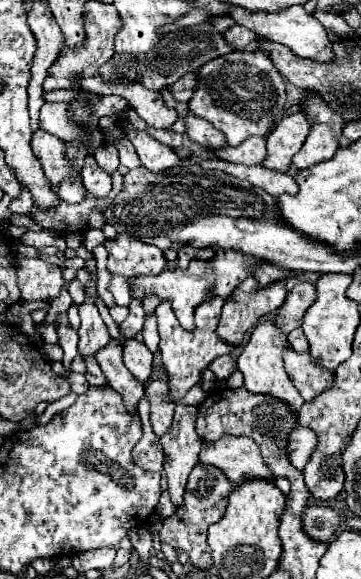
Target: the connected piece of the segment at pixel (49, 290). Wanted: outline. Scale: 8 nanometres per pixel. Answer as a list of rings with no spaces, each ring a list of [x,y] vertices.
[[[24,259],[18,263],[18,287],[22,299],[52,301],[68,287],[62,279],[62,269],[42,259]]]

